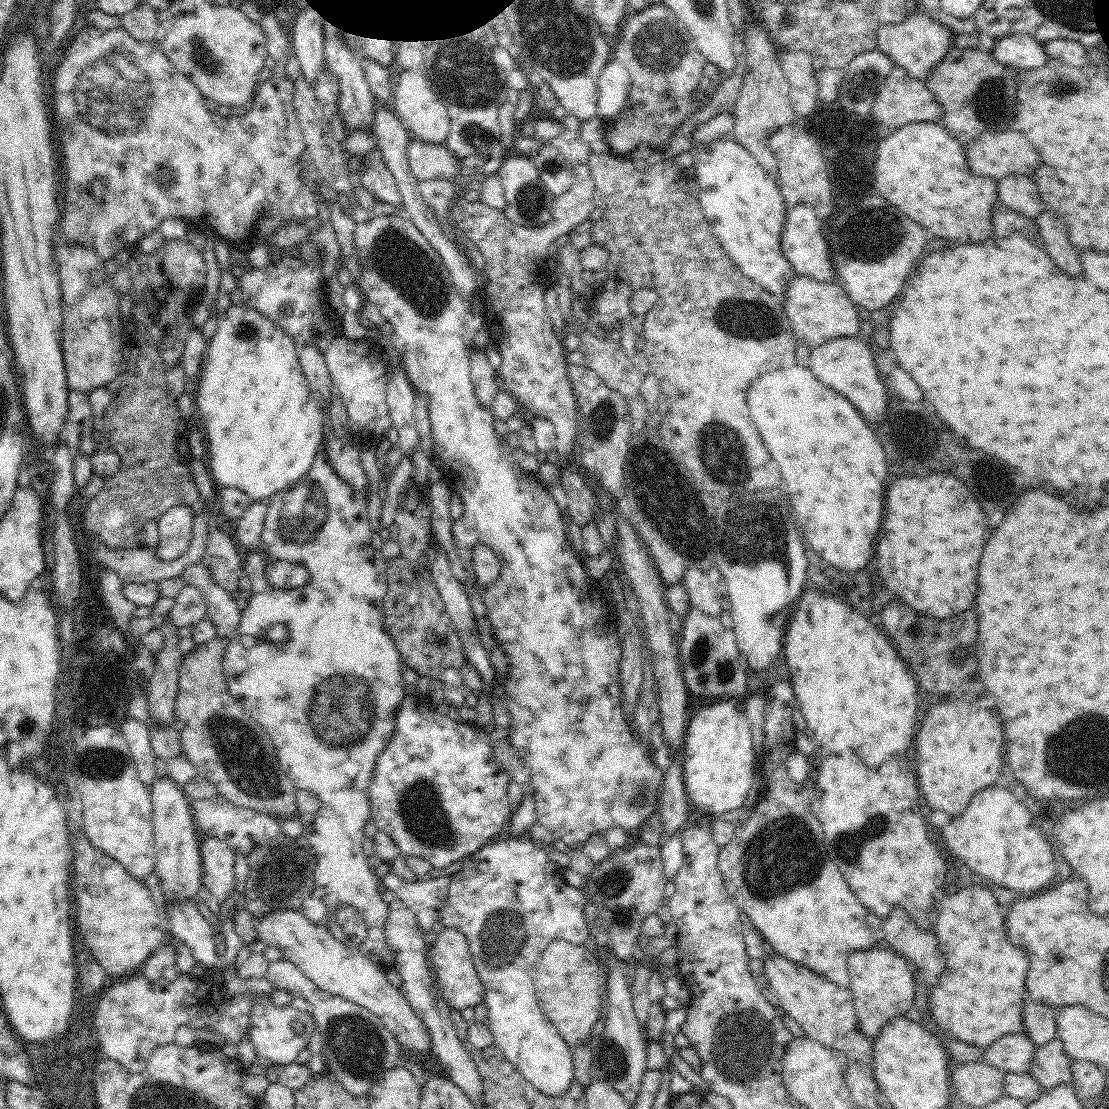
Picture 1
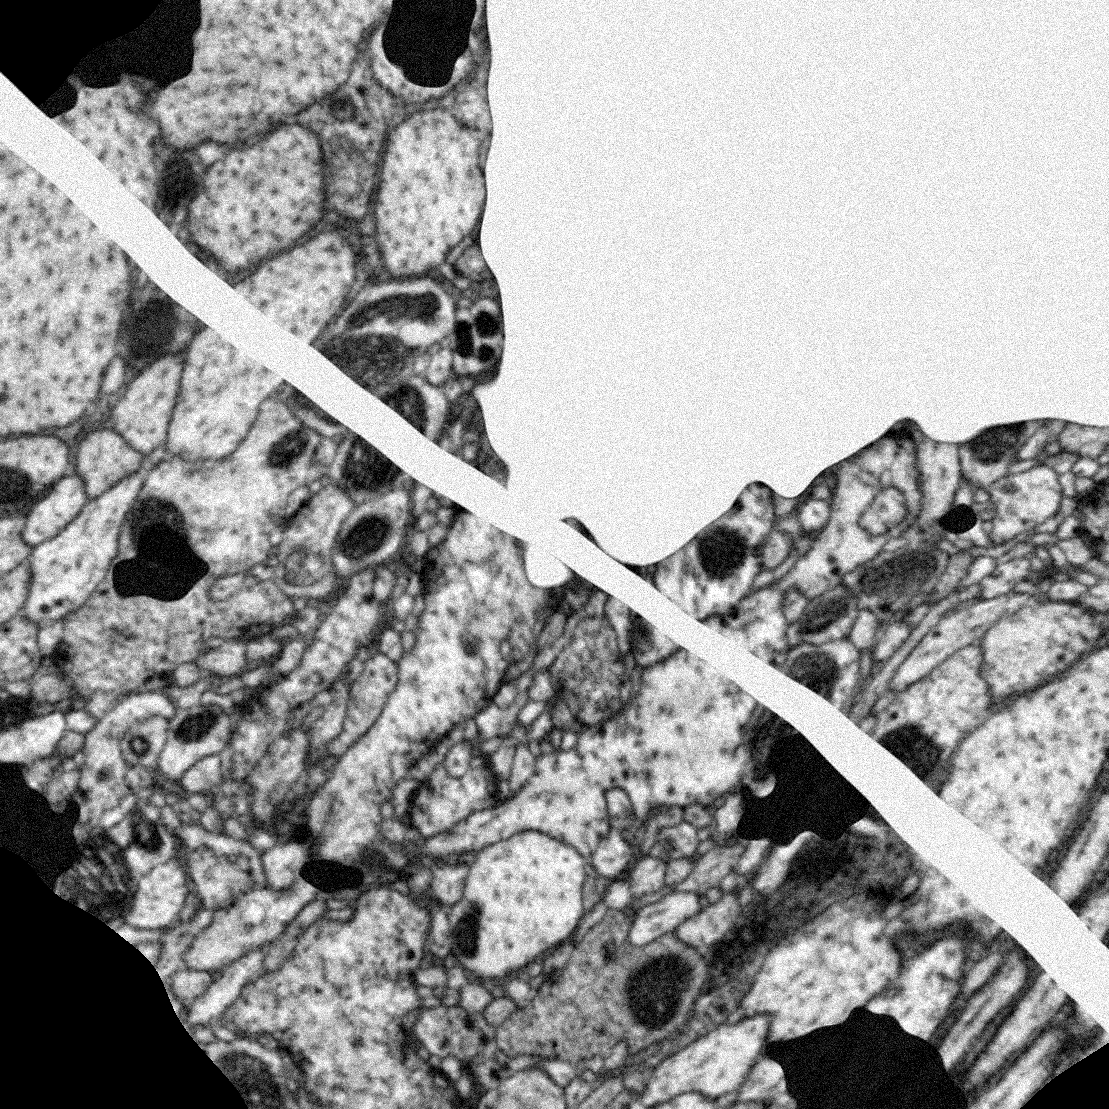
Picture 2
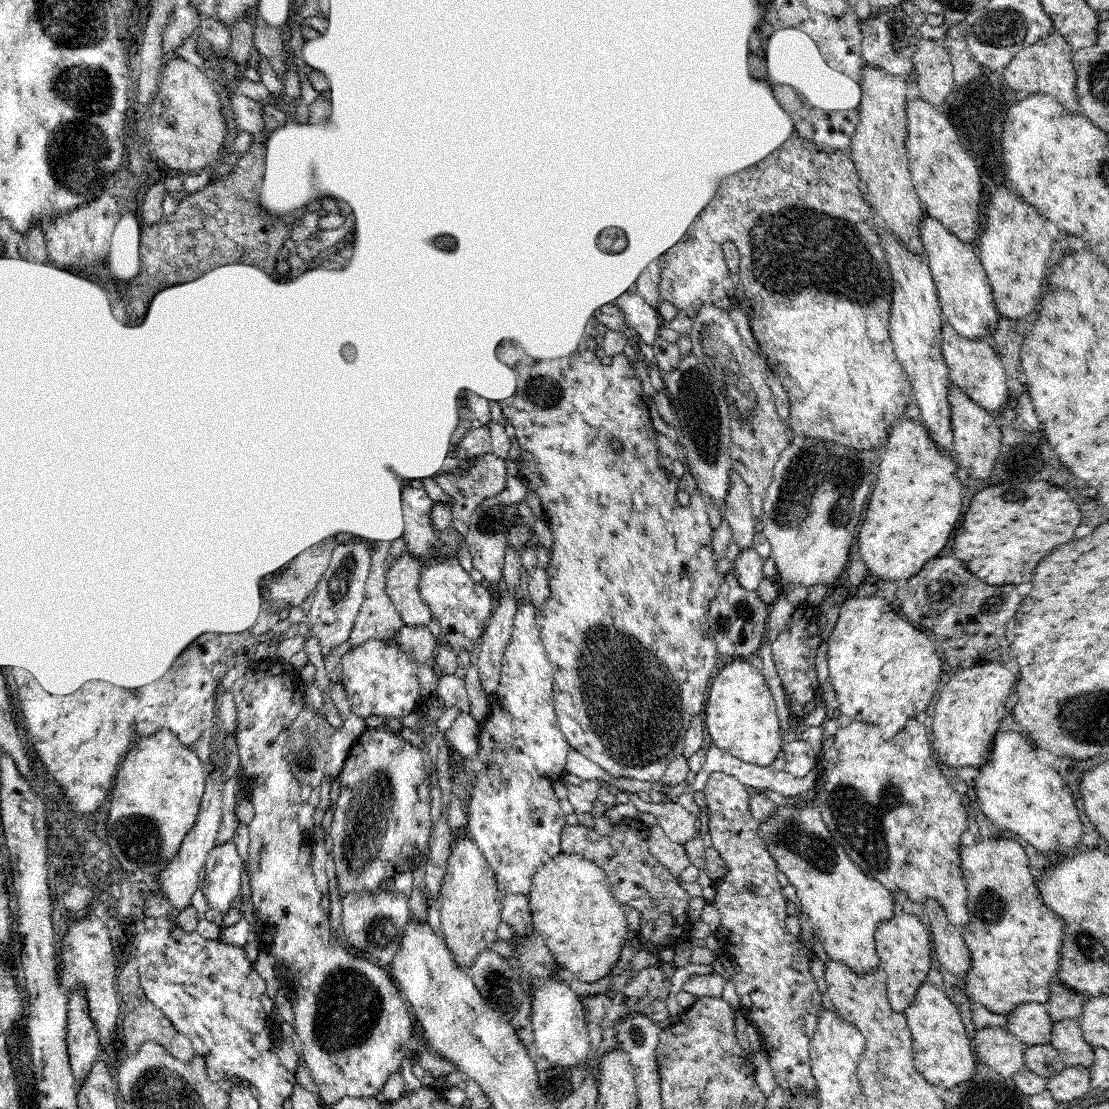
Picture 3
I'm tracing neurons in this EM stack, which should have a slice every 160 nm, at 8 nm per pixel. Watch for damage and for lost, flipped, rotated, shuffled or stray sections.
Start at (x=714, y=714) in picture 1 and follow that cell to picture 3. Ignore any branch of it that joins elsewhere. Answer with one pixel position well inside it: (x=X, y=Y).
(x=740, y=715)

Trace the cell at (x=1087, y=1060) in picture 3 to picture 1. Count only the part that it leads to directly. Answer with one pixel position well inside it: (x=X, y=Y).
(x=1051, y=1068)

